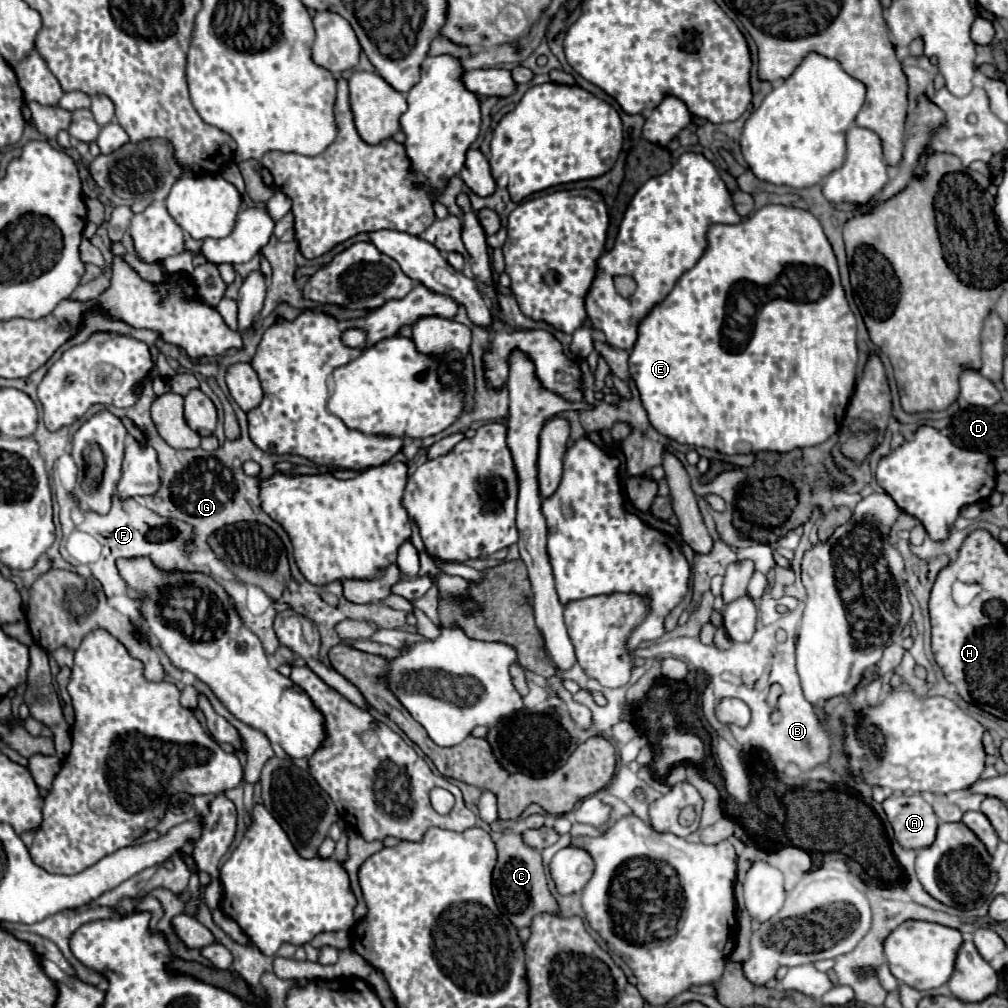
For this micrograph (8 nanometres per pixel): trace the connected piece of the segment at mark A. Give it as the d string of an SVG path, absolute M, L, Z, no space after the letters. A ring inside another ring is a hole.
M892 795L882 803L896 841L904 849L926 849L934 843L938 817L920 795Z

